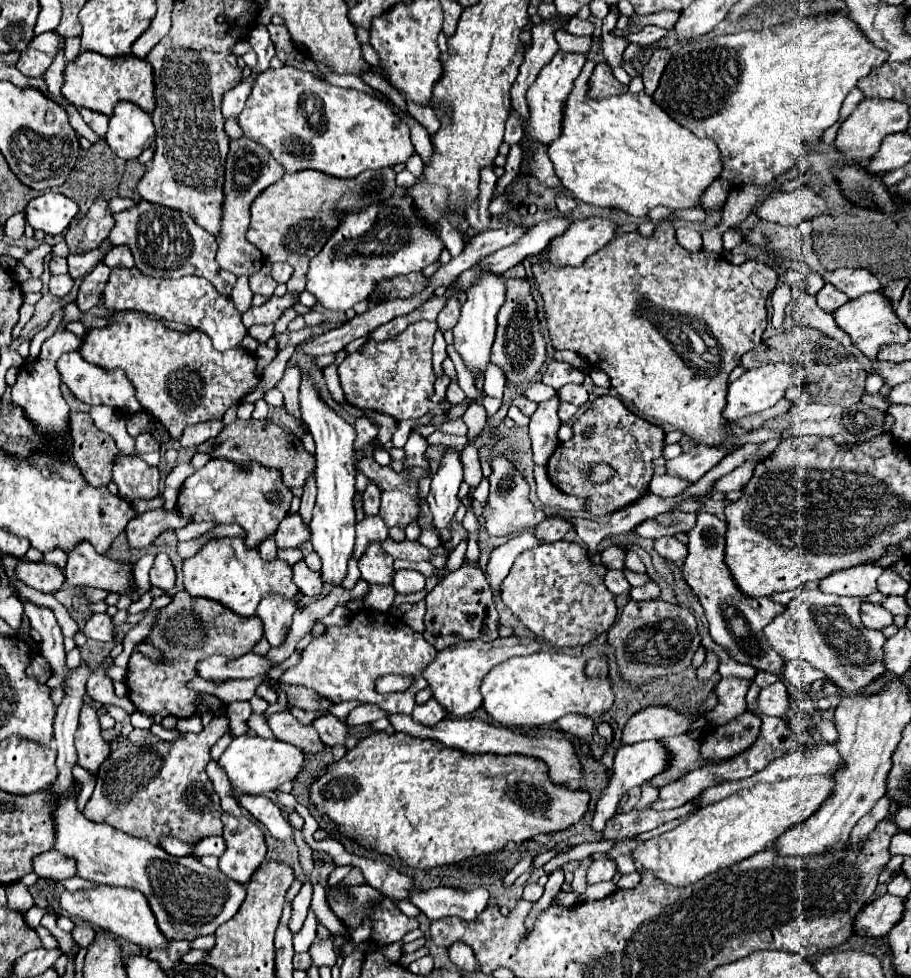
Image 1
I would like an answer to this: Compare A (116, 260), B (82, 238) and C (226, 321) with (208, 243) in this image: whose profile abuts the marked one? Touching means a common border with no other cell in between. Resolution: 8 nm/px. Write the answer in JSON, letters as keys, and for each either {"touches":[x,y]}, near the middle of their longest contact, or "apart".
{"A":{"touches":[129,251]},"B":{"touches":[112,227]},"C":{"touches":[182,277]}}

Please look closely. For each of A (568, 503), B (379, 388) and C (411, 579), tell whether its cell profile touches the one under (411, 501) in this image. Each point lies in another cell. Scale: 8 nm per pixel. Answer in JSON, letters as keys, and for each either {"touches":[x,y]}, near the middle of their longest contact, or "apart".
{"A":"apart","B":"apart","C":"apart"}

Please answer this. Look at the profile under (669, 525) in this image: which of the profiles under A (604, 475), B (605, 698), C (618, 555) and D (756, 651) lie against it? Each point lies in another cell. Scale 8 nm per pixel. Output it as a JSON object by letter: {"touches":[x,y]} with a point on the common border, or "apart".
{"A":"apart","B":"apart","C":"apart","D":{"touches":[694,525]}}

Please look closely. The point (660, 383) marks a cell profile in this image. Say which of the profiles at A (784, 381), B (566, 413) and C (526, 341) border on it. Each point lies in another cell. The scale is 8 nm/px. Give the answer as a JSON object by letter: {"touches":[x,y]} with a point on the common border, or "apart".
{"A":{"touches":[725,405]},"B":"apart","C":{"touches":[545,334]}}

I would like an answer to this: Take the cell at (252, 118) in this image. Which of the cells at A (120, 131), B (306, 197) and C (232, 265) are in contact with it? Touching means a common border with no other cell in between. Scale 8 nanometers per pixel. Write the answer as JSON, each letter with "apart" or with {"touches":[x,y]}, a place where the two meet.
{"A":"apart","B":{"touches":[335,176]},"C":{"touches":[267,149]}}

